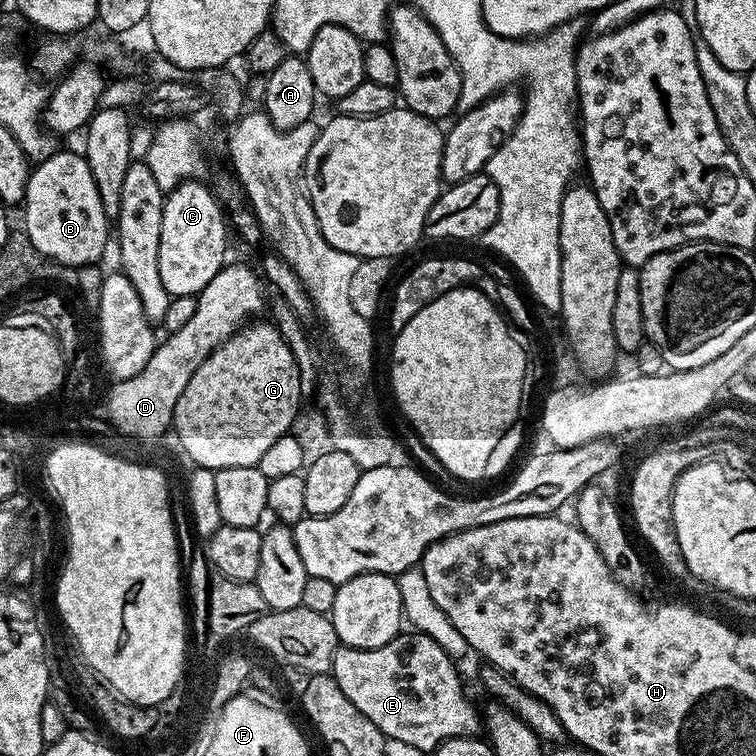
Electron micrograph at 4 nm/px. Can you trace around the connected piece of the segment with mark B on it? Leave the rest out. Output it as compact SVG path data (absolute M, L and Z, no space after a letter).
M57 150L31 169L24 203L23 231L45 258L57 264L92 264L110 244L110 217L104 213L94 174L79 151Z

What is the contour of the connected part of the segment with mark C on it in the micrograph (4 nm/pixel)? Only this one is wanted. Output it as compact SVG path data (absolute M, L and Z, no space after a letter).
M199 179L185 180L164 197L162 238L158 242L158 274L173 297L196 296L226 263L229 225L215 191Z

